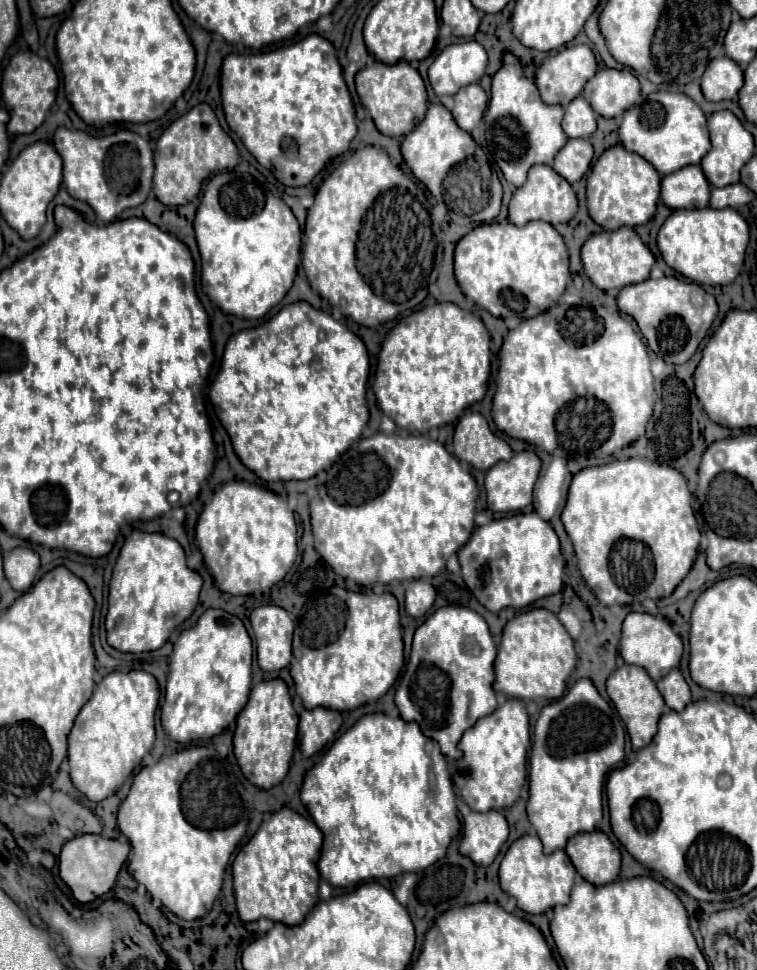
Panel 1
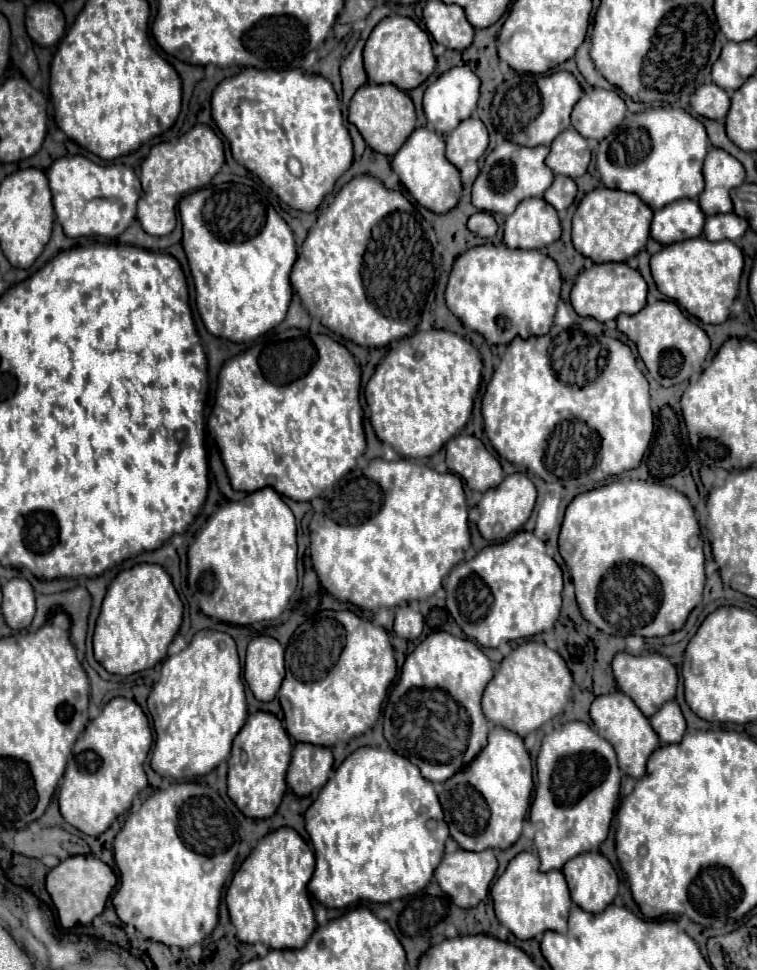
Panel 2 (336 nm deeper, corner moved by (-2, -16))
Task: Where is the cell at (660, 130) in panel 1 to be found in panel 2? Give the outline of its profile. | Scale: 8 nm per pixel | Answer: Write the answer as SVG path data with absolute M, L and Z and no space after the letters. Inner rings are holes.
M649 108L643 112L627 114L623 124L599 144L597 152L597 172L607 188L619 188L625 192L635 192L643 202L647 202L653 210L663 208L663 204L671 204L681 200L683 196L697 198L703 192L703 158L709 150L709 140L705 126L693 118L689 112L681 108Z

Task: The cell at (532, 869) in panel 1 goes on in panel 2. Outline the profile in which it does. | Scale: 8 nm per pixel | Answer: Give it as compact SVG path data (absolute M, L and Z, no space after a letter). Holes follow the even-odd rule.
M519 852L509 862L507 870L491 886L491 898L499 922L519 940L537 938L545 930L567 932L567 916L573 902L565 876L561 870L551 870L547 874L539 872L539 858L533 852Z

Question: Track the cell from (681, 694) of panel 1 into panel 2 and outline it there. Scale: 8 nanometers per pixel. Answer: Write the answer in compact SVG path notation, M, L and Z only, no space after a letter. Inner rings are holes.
M675 700L663 704L663 708L651 716L651 726L663 744L677 744L685 734L685 718L679 704Z

